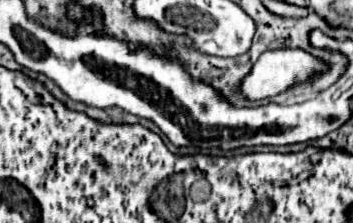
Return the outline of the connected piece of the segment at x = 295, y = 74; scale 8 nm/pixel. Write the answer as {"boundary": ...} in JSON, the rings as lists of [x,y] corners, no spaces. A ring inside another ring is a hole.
{"boundary":[[[303,49],[265,51],[265,53],[257,59],[257,63],[255,63],[253,69],[251,69],[251,73],[245,77],[245,81],[241,83],[241,91],[243,91],[243,95],[245,95],[247,99],[253,99],[253,101],[255,101],[255,99],[275,97],[275,95],[287,91],[289,87],[293,87],[293,85],[297,85],[297,83],[309,83],[313,77],[323,75],[327,69],[329,69],[329,65],[327,65],[323,59],[311,55],[311,53],[303,51]]]}

